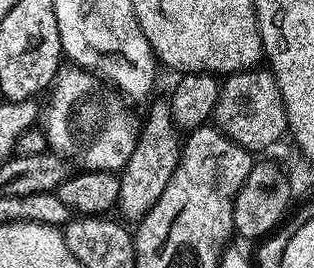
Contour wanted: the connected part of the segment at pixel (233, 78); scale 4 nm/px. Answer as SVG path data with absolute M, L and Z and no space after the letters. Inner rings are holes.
M253 69L237 71L235 75L227 76L220 83L220 92L216 102L214 126L228 139L232 139L239 147L253 153L272 147L280 138L285 138L288 131L288 118L282 101L282 93L276 84L276 78L271 70Z

